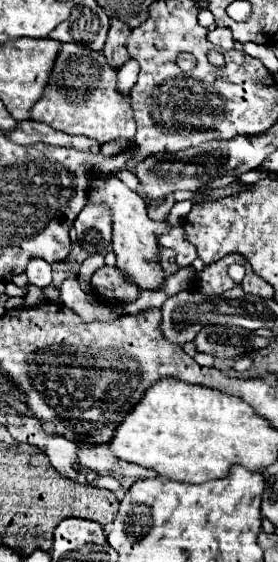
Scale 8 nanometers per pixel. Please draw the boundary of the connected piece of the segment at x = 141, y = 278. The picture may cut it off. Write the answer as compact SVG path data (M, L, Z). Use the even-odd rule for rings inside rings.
M96 171L90 173L90 189L88 189L88 203L90 205L108 205L112 213L112 249L118 257L116 267L124 271L124 275L134 281L140 289L156 289L166 279L160 265L154 263L158 255L158 239L160 235L170 231L168 221L152 221L146 215L144 199L128 189L116 175L98 175Z

